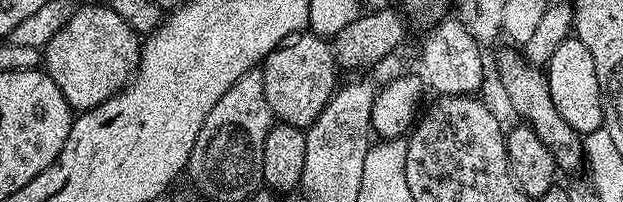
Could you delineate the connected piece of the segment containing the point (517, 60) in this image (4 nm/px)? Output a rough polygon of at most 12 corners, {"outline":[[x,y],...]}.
{"outline":[[518,51],[497,68],[512,108],[562,171],[581,168],[582,137],[557,112],[546,73]]}

